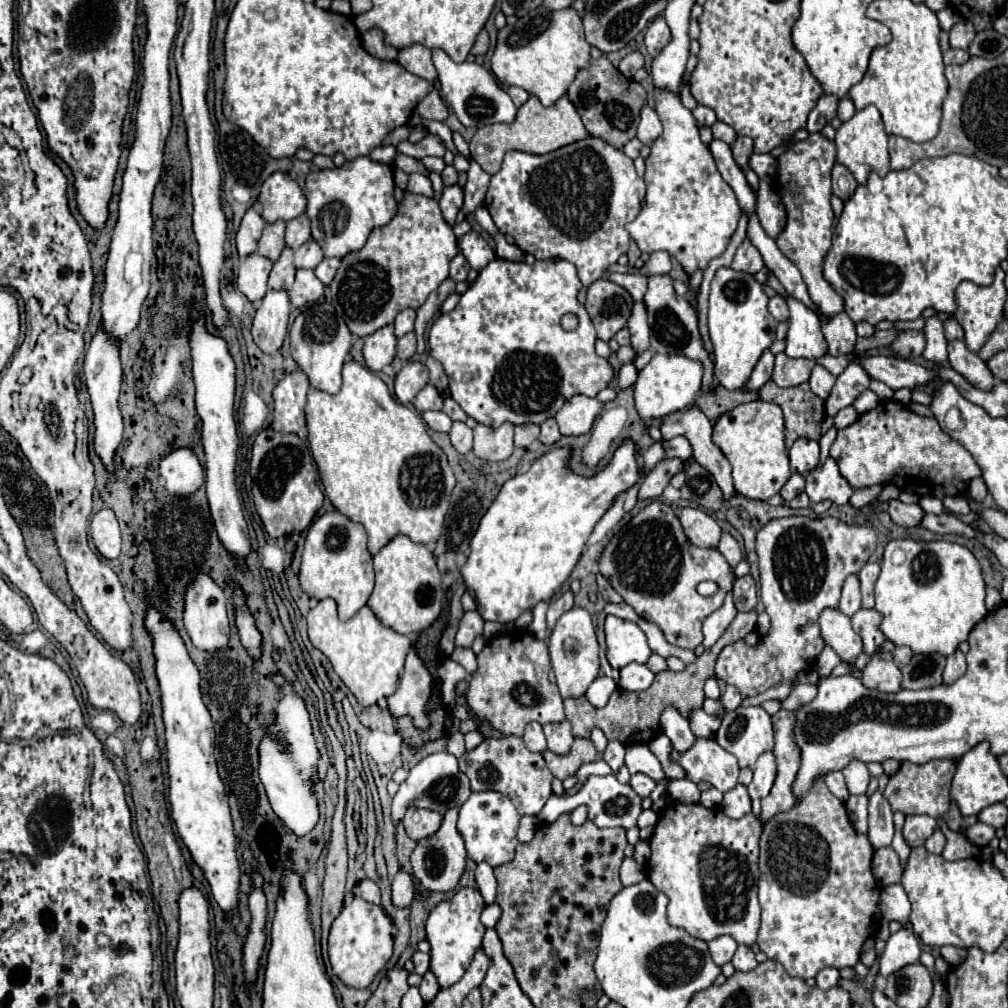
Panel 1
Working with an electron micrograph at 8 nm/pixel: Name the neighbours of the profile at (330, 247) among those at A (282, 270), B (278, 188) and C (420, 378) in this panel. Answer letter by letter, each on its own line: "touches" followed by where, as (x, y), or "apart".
A: apart
B: touches (305, 198)
C: apart

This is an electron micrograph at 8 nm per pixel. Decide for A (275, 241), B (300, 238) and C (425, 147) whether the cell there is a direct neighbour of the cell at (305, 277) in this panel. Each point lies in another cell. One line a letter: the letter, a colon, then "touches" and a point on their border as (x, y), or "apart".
A: apart
B: apart
C: apart

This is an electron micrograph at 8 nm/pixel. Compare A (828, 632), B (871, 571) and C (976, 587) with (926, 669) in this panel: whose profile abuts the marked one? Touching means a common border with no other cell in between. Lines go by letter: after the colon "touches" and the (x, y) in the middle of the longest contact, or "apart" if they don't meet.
A: apart
B: apart
C: touches (931, 654)

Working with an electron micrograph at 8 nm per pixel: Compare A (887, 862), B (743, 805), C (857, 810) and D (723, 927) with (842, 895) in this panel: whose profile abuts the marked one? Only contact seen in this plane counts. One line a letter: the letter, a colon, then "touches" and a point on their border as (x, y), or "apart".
A: touches (872, 872)
B: apart
C: touches (851, 821)
D: touches (757, 883)

